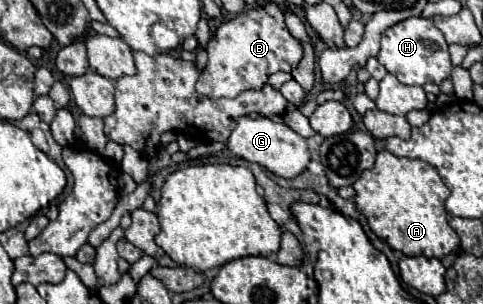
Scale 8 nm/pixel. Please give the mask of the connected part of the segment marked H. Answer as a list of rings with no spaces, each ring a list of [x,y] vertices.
[[[422,16],[402,20],[384,32],[378,62],[390,74],[394,74],[402,84],[416,84],[416,86],[424,86],[426,82],[440,84],[444,78],[450,76],[452,70],[448,44],[442,32],[432,24],[430,18],[422,18]]]

